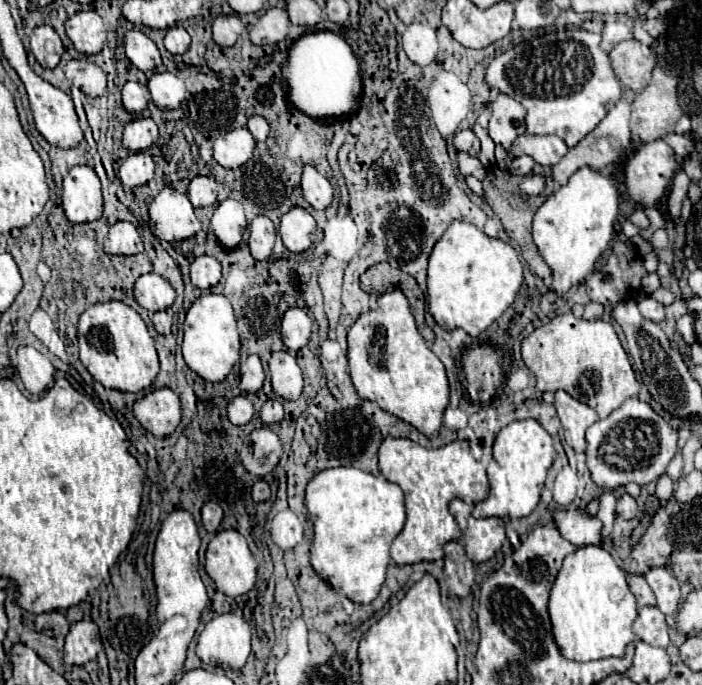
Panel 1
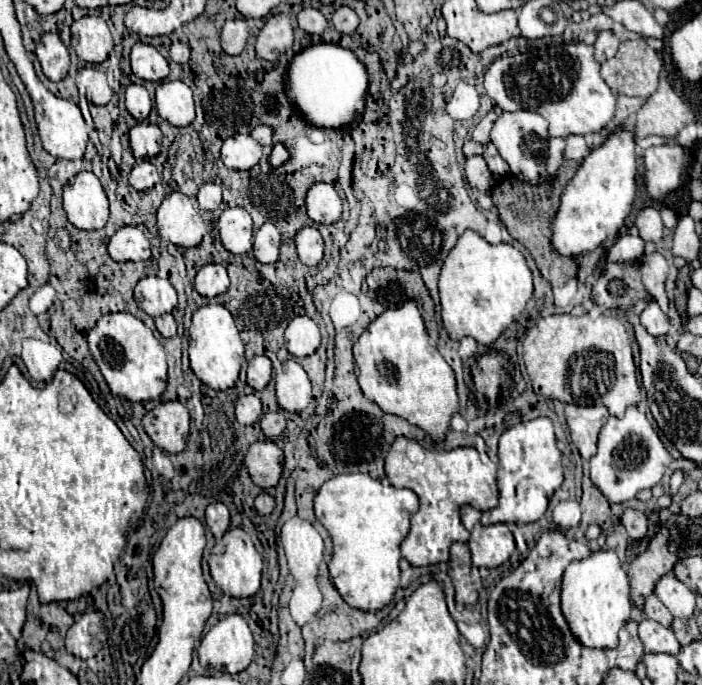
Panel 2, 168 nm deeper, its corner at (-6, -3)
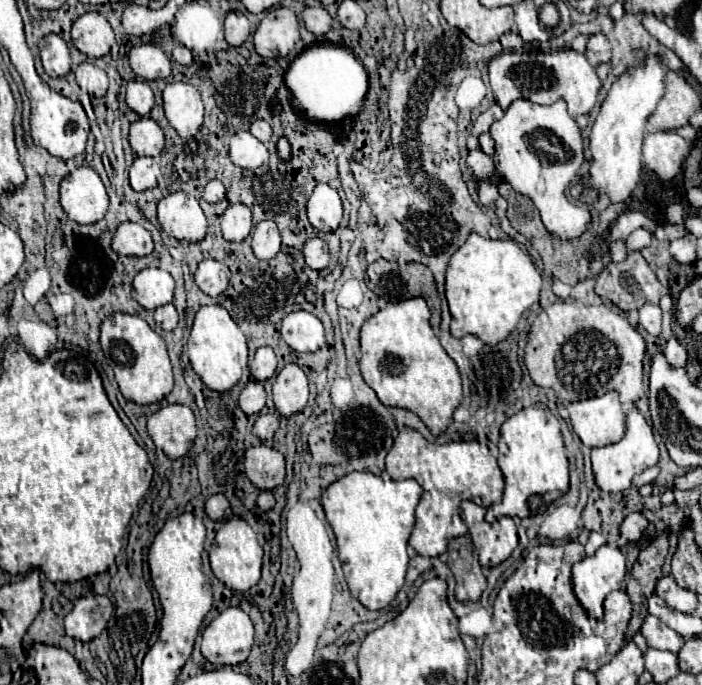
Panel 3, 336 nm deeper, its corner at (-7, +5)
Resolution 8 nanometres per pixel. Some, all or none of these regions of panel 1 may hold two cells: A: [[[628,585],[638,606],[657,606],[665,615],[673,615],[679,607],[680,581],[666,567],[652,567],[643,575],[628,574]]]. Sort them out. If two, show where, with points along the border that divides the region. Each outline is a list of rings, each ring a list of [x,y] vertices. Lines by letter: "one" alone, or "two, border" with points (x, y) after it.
A: two, border (644, 576), (654, 594), (656, 605)

